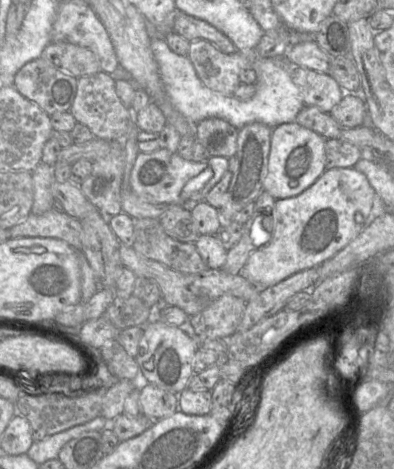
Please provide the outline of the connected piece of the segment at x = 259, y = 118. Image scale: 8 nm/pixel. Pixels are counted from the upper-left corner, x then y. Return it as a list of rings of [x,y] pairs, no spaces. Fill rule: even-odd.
[[[153,37],[151,49],[172,105],[193,124],[207,118],[220,118],[237,129],[253,122],[263,123],[273,129],[280,124],[294,122],[305,106],[298,87],[291,79],[290,65],[284,59],[256,58],[252,63],[256,73],[256,92],[251,99],[241,101],[233,95],[223,95],[206,87],[197,76],[189,57],[174,53],[164,37]]]

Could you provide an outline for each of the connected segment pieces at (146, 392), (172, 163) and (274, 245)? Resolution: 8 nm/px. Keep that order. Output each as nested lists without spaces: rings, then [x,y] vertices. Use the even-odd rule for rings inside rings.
[[[148,383],[140,389],[142,413],[150,420],[160,420],[171,416],[178,409],[178,394]]]
[[[163,148],[151,153],[138,153],[130,173],[129,185],[146,202],[191,207],[205,200],[208,192],[221,180],[227,169],[228,159],[225,157],[210,156],[206,160],[195,162]]]
[[[354,167],[327,168],[299,195],[275,201],[272,239],[251,253],[239,274],[257,288],[268,288],[297,272],[319,266],[370,224],[375,196],[367,177]]]

